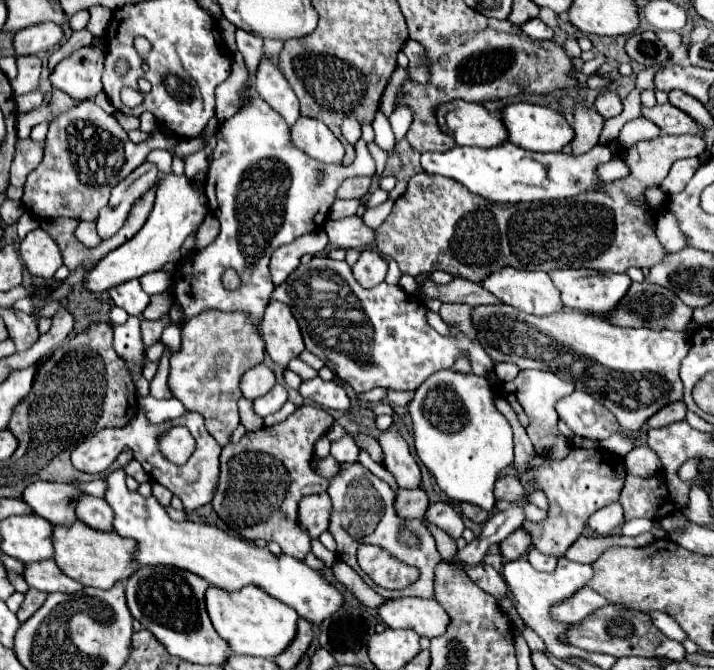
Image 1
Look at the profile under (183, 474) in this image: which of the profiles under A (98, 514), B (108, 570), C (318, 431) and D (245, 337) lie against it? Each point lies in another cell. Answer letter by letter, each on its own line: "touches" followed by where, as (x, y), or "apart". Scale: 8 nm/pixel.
A: apart
B: apart
C: touches (218, 475)
D: touches (205, 427)

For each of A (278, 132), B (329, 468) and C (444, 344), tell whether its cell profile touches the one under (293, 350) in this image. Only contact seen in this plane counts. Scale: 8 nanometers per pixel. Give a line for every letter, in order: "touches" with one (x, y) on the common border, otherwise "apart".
A: touches (264, 311)
B: apart
C: touches (293, 317)

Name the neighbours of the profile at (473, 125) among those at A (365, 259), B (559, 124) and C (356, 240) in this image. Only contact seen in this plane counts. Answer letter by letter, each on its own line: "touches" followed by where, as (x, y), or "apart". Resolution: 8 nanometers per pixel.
A: apart
B: touches (505, 126)
C: apart

